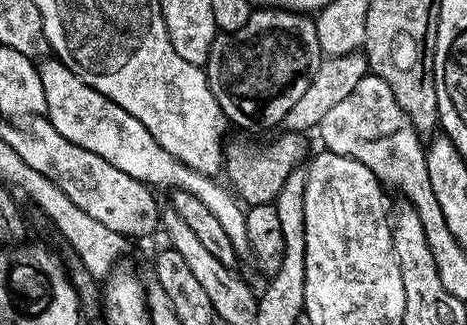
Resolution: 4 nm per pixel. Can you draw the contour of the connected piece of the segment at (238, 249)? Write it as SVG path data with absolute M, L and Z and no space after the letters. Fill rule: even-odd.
M45 57L38 67L41 83L44 85L46 106L44 116L60 136L94 152L114 168L119 168L120 172L126 172L128 176L135 177L146 186L151 188L170 186L169 188L174 190L183 190L196 196L196 200L207 205L212 216L216 216L216 220L224 224L224 233L227 234L228 240L232 240L235 255L239 259L251 257L246 210L243 203L221 181L218 183L216 179L210 178L214 176L209 173L176 160L172 152L164 152L164 148L156 144L152 132L148 132L148 128L144 128L144 124L141 124L136 116L125 112L124 108L108 100L102 93L96 92L57 58Z

